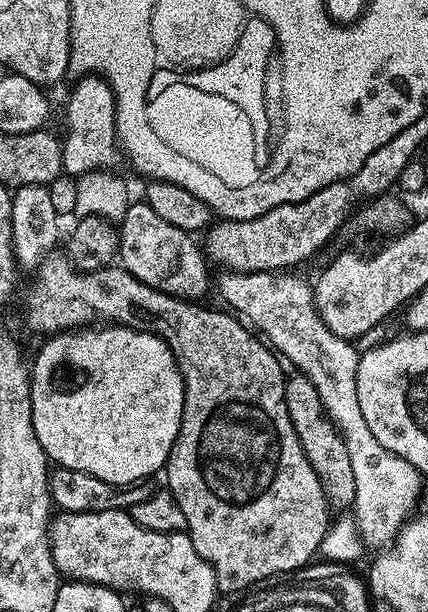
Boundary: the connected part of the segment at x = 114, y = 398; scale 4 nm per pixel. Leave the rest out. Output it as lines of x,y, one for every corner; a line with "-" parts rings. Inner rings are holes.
108,324
103,329
96,327
80,327
74,331
60,331
48,336
47,341
39,349
35,362
30,362
31,370
31,407
33,411
33,431
37,433
37,443
45,451
48,462
64,469
85,471
85,475
93,475
97,479
105,479
105,483
116,487
138,486
146,482
146,477
151,477
155,472
162,470
167,464
167,456
171,454
173,443
177,439
177,431
181,427
183,414
183,376
179,365
175,361
173,351
155,333
146,333
140,329
130,329
124,325

